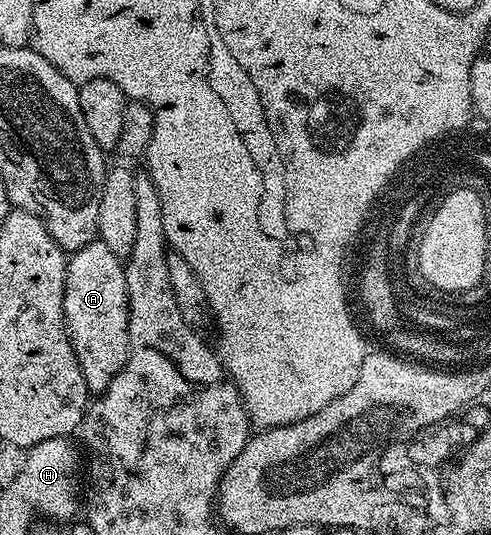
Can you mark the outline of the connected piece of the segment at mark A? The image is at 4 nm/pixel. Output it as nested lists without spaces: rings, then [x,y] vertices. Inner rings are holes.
[[[99,238],[68,257],[63,314],[83,370],[83,382],[87,382],[90,393],[105,392],[129,357],[129,295],[122,257],[111,254]]]

